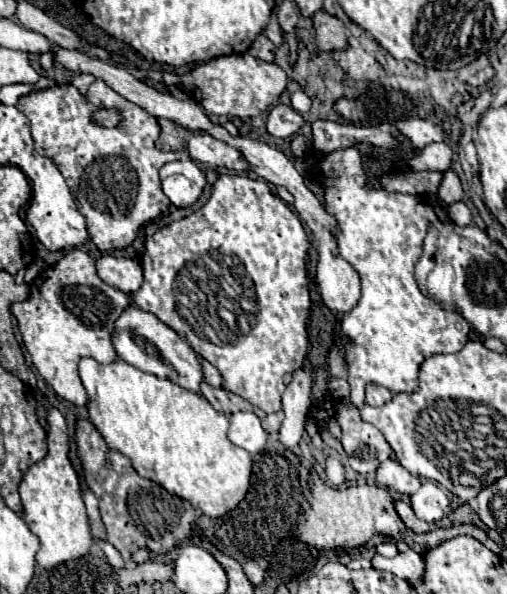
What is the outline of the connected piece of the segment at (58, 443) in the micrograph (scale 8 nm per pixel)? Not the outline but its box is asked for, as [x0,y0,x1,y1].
[19,410,93,568]

